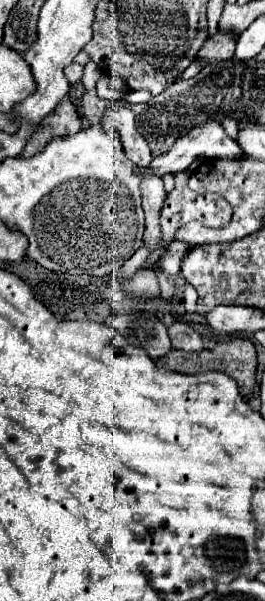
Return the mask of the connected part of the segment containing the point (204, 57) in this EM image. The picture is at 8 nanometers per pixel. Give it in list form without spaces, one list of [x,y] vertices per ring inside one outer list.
[[[218,30],[214,36],[210,36],[204,46],[200,48],[198,54],[198,62],[202,66],[210,66],[210,64],[218,64],[222,60],[228,60],[234,56],[236,50],[236,42],[238,42],[238,34],[234,32],[224,32]]]

